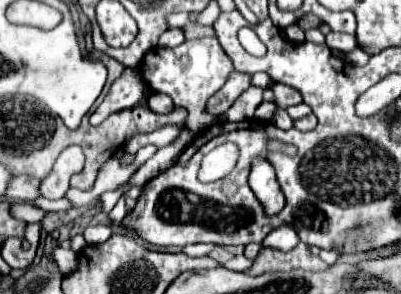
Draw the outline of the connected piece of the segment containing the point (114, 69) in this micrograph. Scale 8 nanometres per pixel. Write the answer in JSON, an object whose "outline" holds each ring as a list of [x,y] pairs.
{"outline":[[[94,53],[94,57],[100,59],[100,61],[106,65],[106,69],[108,69],[108,81],[106,81],[106,87],[104,87],[104,93],[102,93],[102,97],[104,97],[106,91],[110,89],[110,85],[122,75],[124,67],[122,67],[122,63],[118,63],[114,57],[108,57],[108,55],[104,55],[104,53]]]}

